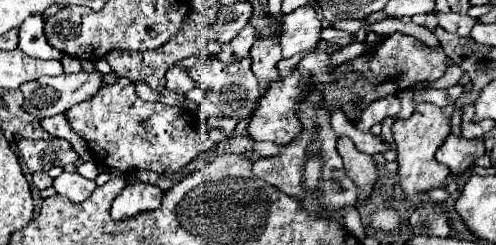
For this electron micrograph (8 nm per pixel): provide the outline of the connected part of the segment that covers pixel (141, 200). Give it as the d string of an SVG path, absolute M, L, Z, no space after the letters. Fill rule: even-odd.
M127 183L125 189L115 197L111 215L113 219L125 219L131 215L137 215L141 211L151 211L161 205L163 199L163 189L153 183Z

